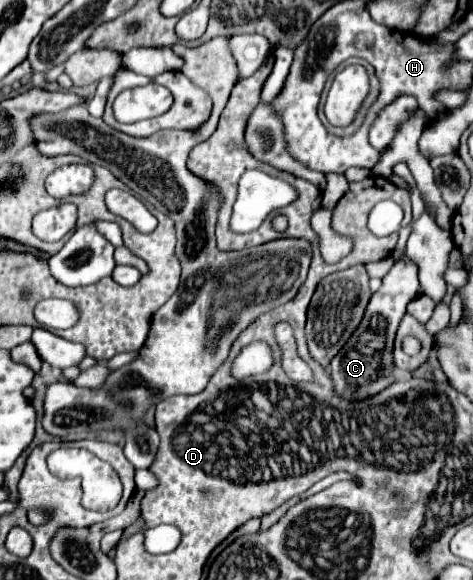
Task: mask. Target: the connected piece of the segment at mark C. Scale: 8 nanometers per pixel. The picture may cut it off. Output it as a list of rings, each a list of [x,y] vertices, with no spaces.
[[[403,257],[399,259],[391,271],[385,275],[383,285],[377,293],[373,293],[365,317],[349,343],[341,349],[341,353],[331,361],[331,377],[335,383],[335,391],[345,399],[365,399],[373,393],[383,391],[393,383],[393,341],[395,331],[399,327],[401,317],[405,315],[405,307],[411,299],[419,295],[419,277],[417,265]]]

